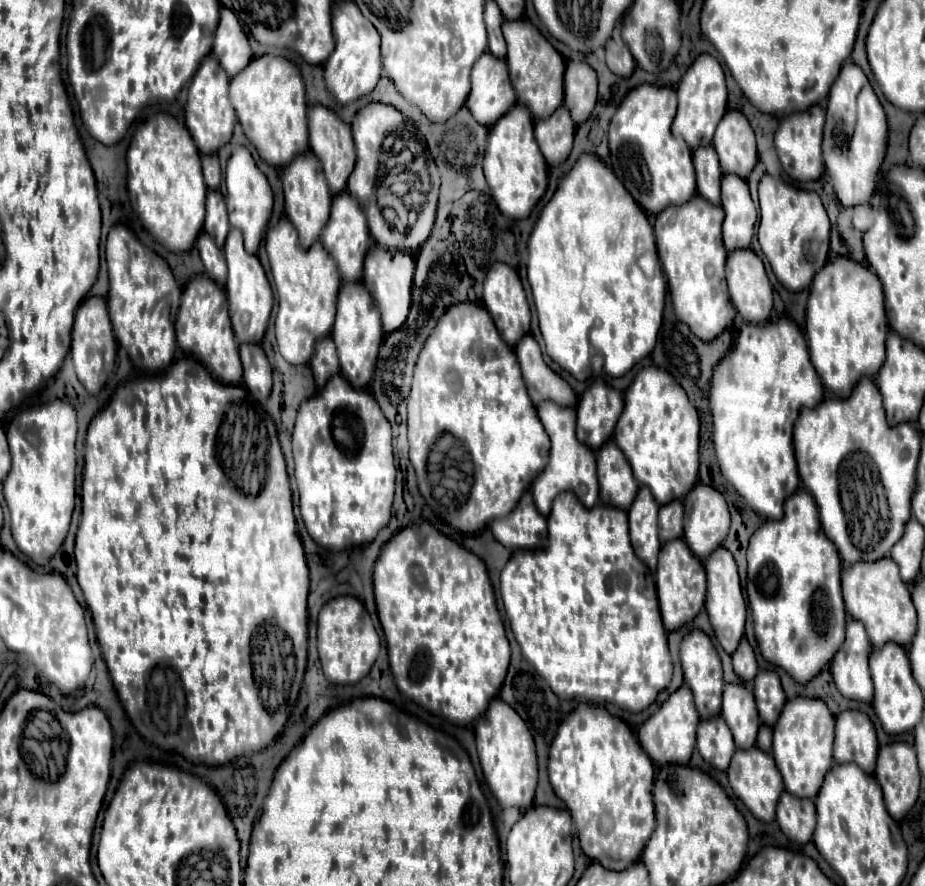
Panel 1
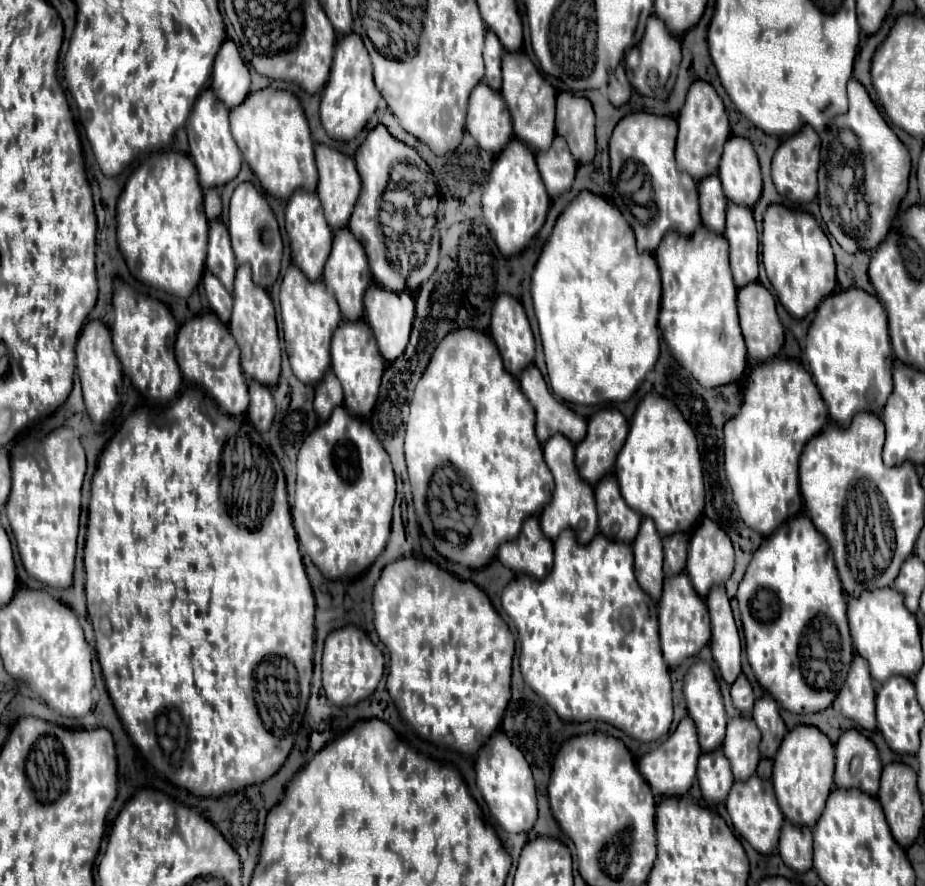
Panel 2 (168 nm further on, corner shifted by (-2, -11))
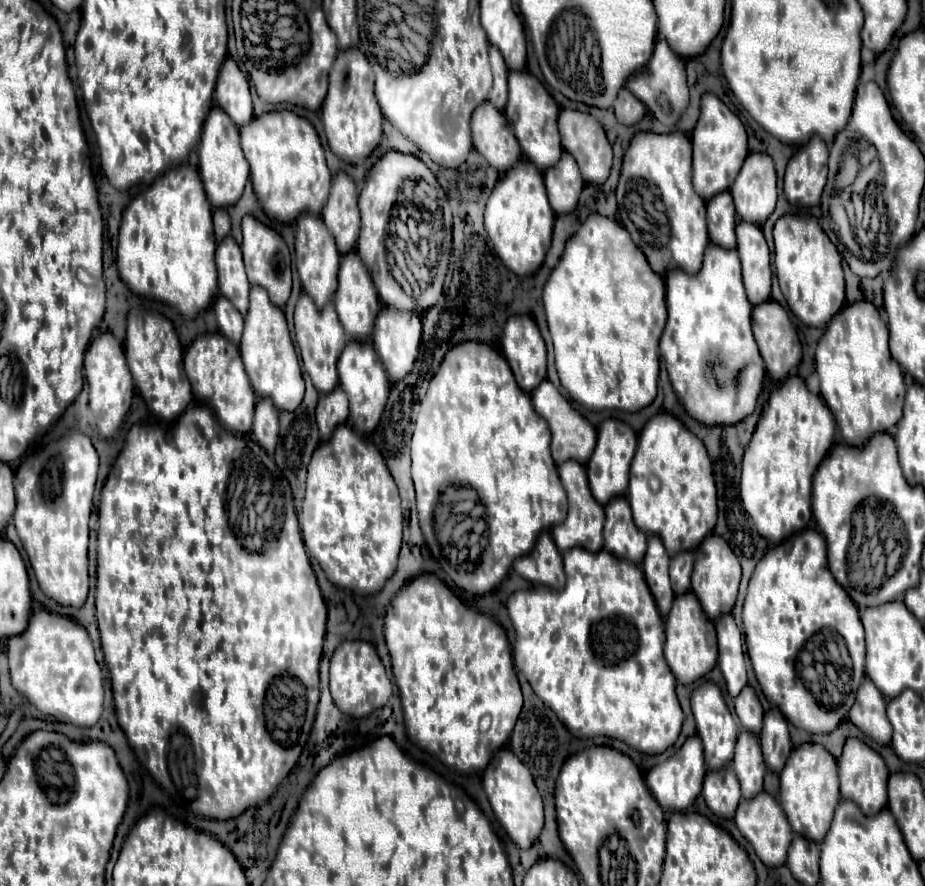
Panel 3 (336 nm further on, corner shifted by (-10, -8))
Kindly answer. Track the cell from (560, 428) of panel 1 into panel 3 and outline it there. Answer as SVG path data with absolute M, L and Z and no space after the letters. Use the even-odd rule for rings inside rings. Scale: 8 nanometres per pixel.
M559 464L557 466L563 488L567 492L567 500L569 500L569 512L567 518L561 524L555 524L555 528L551 528L553 540L557 544L557 548L561 552L581 546L589 552L599 552L603 548L603 520L605 520L605 510L603 506L591 496L589 484L587 484L587 472L583 464Z

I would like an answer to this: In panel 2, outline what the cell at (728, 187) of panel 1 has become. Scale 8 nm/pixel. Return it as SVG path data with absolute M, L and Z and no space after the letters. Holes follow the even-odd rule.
M727 207L727 229L725 239L729 241L731 271L737 287L755 283L759 277L759 237L753 221L753 213L747 207Z

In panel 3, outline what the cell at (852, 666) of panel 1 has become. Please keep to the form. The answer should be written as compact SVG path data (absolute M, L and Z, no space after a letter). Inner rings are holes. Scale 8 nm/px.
M865 678L857 690L853 708L849 710L849 720L859 730L869 734L875 742L889 744L891 724L887 724L885 706L887 702L883 696L879 696L879 690L875 688L875 684L871 684L871 680Z

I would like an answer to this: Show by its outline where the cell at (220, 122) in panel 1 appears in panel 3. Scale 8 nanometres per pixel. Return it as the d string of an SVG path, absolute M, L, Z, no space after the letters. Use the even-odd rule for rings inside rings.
M211 108L211 116L207 116L207 124L203 124L203 136L199 142L199 174L203 180L203 188L213 206L229 206L235 204L249 180L249 164L243 156L239 144L239 128L219 112L219 108Z

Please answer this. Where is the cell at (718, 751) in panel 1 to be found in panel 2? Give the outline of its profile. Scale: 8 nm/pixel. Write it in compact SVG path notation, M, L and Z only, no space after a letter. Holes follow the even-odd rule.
M723 749L699 757L697 779L699 779L703 799L709 807L715 807L727 799L729 789L733 785L733 775L727 757L723 755Z

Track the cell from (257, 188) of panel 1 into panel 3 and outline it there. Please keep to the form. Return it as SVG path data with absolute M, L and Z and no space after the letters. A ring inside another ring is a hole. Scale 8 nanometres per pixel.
M253 214L243 216L241 230L243 230L241 250L243 250L243 260L245 260L249 282L263 286L269 292L271 302L277 304L279 308L283 308L289 298L289 292L291 292L291 256L289 256L287 242L283 240L283 236L279 232L265 226Z

